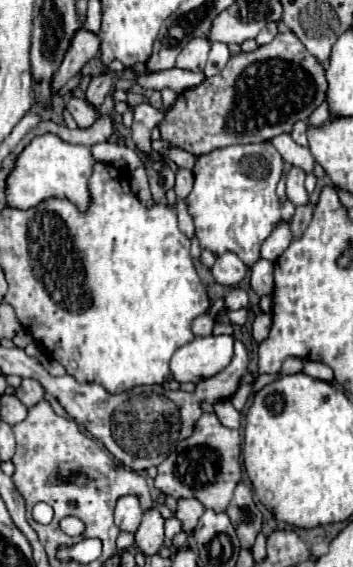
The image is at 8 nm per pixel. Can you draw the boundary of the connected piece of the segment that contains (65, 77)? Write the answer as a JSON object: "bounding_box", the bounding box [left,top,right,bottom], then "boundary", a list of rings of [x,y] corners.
{"bounding_box":[52,28,100,90],"boundary":[[[80,28],[76,32],[76,36],[72,38],[72,44],[70,44],[70,50],[68,54],[64,56],[64,62],[60,66],[60,72],[54,76],[54,82],[52,82],[52,88],[58,90],[60,86],[64,86],[70,78],[74,78],[78,72],[82,72],[82,68],[98,54],[100,50],[100,36],[90,32],[88,28]]]}

